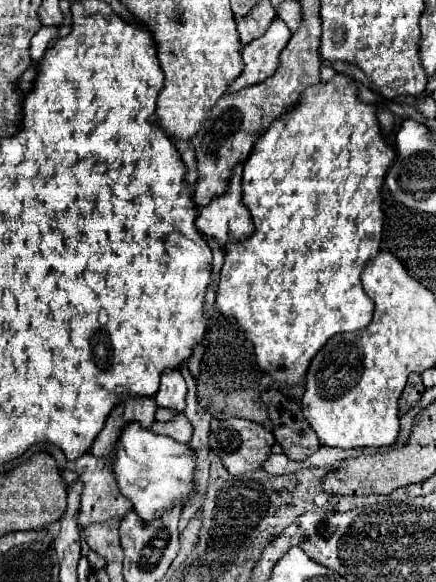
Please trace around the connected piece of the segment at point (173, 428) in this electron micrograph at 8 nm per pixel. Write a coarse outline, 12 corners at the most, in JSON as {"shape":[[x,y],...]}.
{"shape":[[184,414],[174,422],[154,422],[154,434],[170,436],[176,442],[188,442],[192,426]]}

